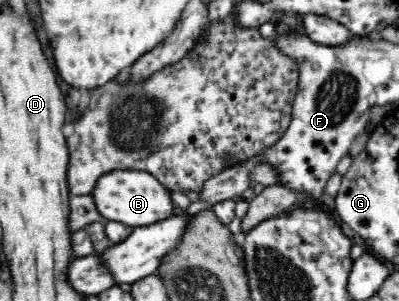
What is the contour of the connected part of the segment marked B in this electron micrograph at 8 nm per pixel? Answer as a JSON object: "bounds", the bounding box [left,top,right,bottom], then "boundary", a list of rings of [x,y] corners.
{"bounds":[92,170,174,227],"boundary":[[[115,170],[105,172],[92,191],[97,211],[108,221],[127,226],[142,227],[165,220],[173,215],[174,202],[170,192],[151,173],[141,170]]]}

